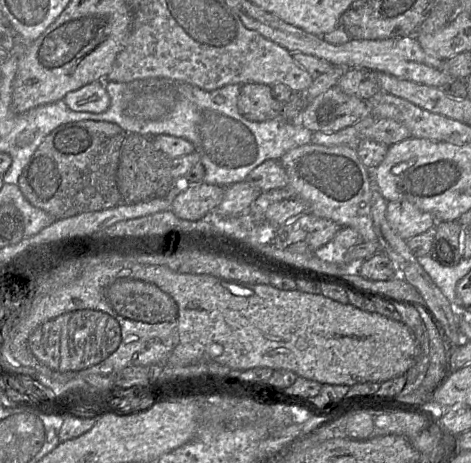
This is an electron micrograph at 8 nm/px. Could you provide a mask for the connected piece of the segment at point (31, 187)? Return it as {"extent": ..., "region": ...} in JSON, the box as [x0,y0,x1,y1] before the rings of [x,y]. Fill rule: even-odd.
{"extent":[18,121,125,220],"region":[[[105,121],[63,124],[44,138],[24,167],[18,187],[33,206],[56,220],[112,208],[121,203],[116,172],[125,137],[122,128]]]}

